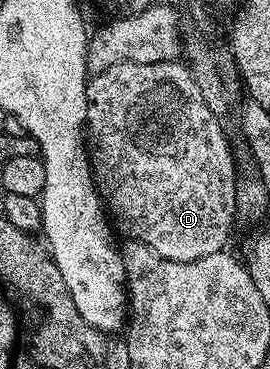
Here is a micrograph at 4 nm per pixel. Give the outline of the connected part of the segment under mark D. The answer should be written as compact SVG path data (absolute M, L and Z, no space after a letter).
M119 63L89 78L86 97L86 146L92 160L92 176L115 230L174 261L194 261L225 250L232 235L232 222L238 219L236 163L224 136L225 128L210 113L185 64Z

